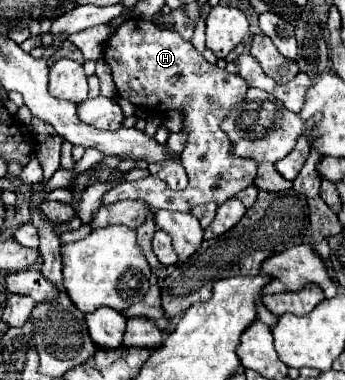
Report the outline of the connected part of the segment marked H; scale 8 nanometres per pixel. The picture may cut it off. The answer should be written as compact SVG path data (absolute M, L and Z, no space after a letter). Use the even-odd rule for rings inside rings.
M129 18L105 46L105 62L111 66L113 82L121 98L131 100L135 106L157 108L161 112L181 110L185 116L183 130L187 130L189 140L185 144L185 170L189 176L189 186L185 190L175 191L167 187L162 180L149 175L135 182L121 182L109 192L103 194L103 204L119 200L145 200L151 210L175 210L191 212L193 206L205 202L223 204L233 198L237 192L253 184L257 174L257 162L245 158L233 158L229 148L229 138L219 130L219 122L227 116L227 110L243 98L247 92L247 82L237 76L221 70L219 66L209 64L191 42L175 30L157 28L149 20Z

